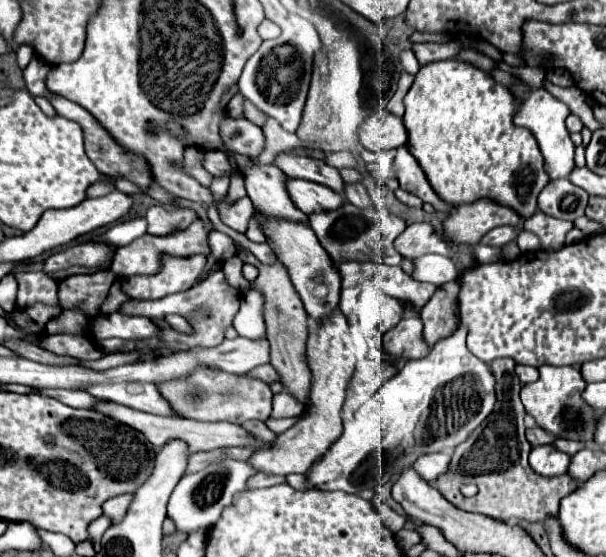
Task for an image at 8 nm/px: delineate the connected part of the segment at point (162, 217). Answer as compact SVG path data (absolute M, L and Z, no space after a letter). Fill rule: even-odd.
M154 204L146 212L148 220L148 234L168 234L170 230L188 228L198 218L198 212L194 208L178 208L168 212L162 204Z

